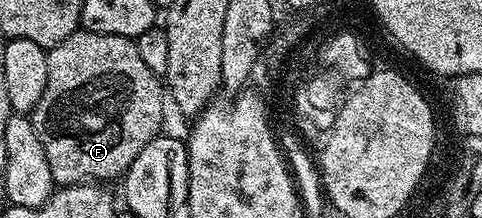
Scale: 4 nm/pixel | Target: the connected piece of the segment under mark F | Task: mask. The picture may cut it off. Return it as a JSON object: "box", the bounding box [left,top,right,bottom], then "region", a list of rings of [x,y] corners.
{"box":[31,29,167,184],"region":[[[79,29],[59,45],[48,48],[47,89],[43,89],[43,97],[39,97],[39,105],[35,105],[31,118],[39,141],[43,141],[43,153],[47,153],[54,184],[120,180],[131,161],[139,157],[143,145],[162,134],[165,103],[167,107],[162,80],[147,67],[132,39]]]}

